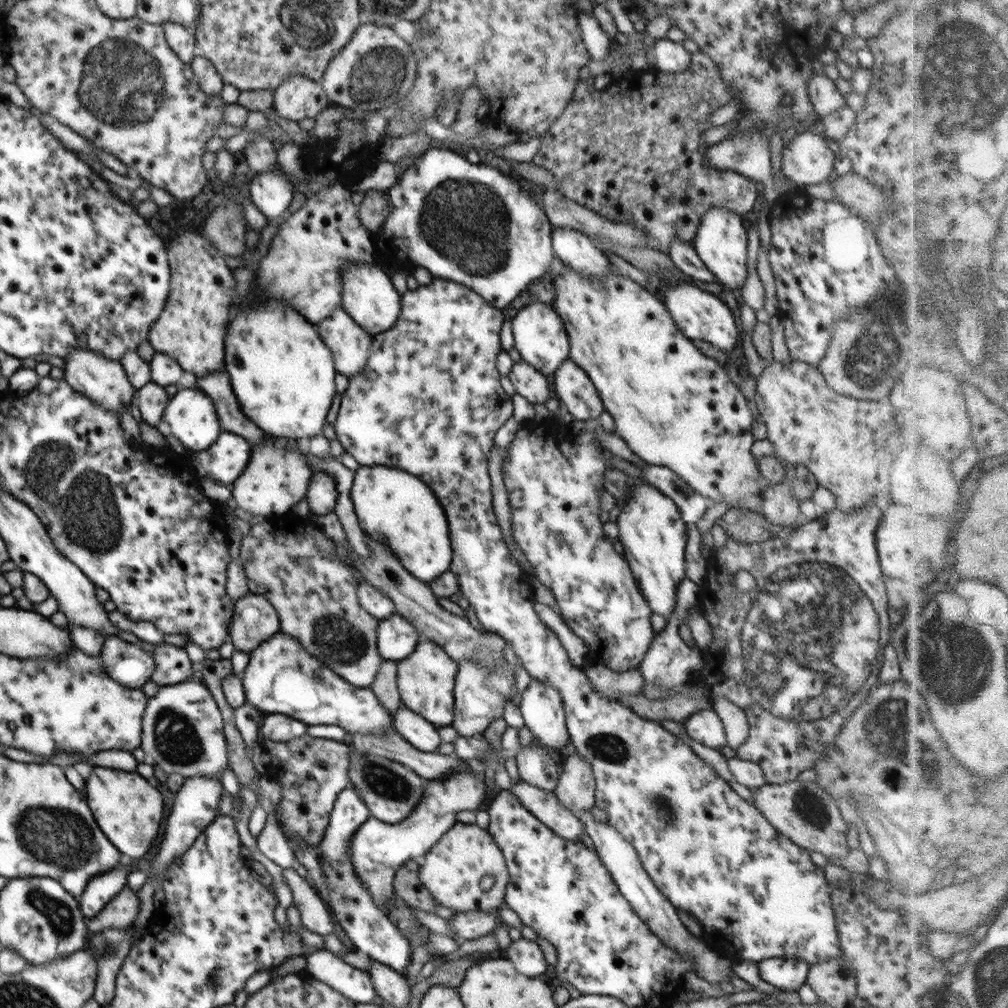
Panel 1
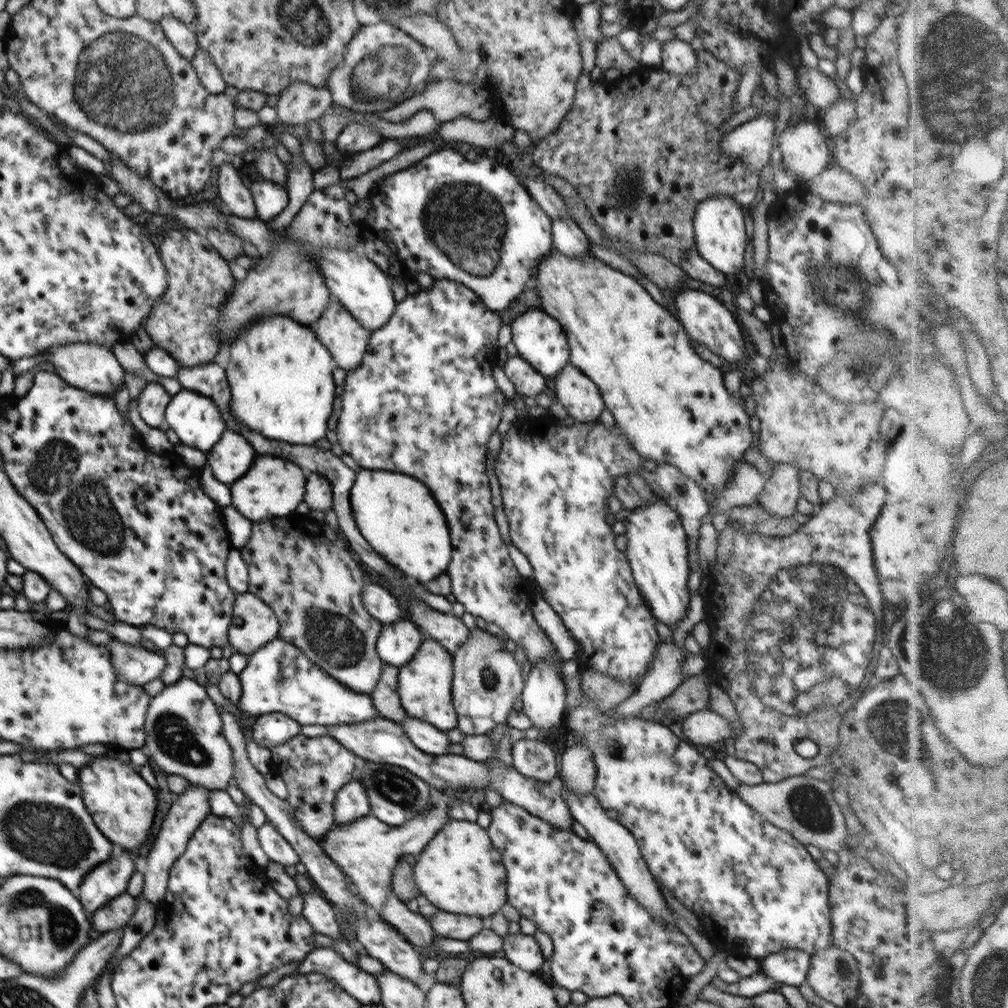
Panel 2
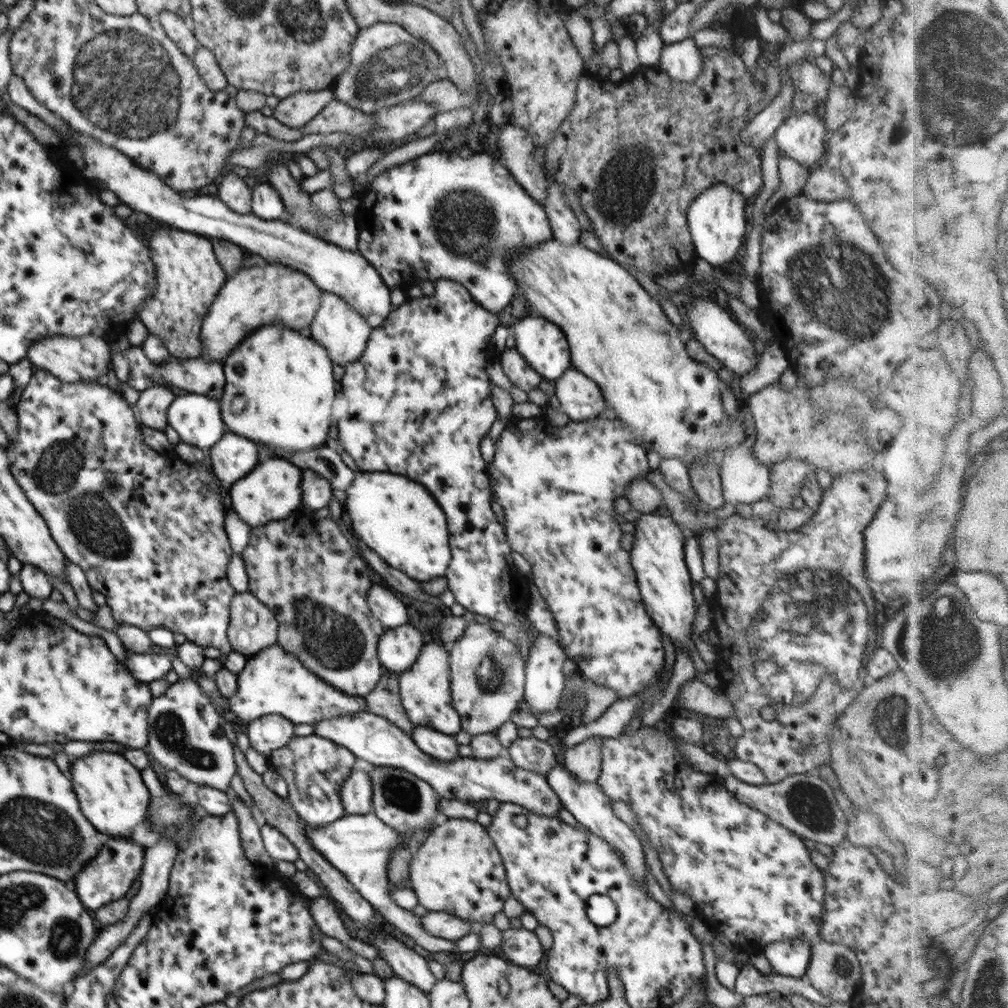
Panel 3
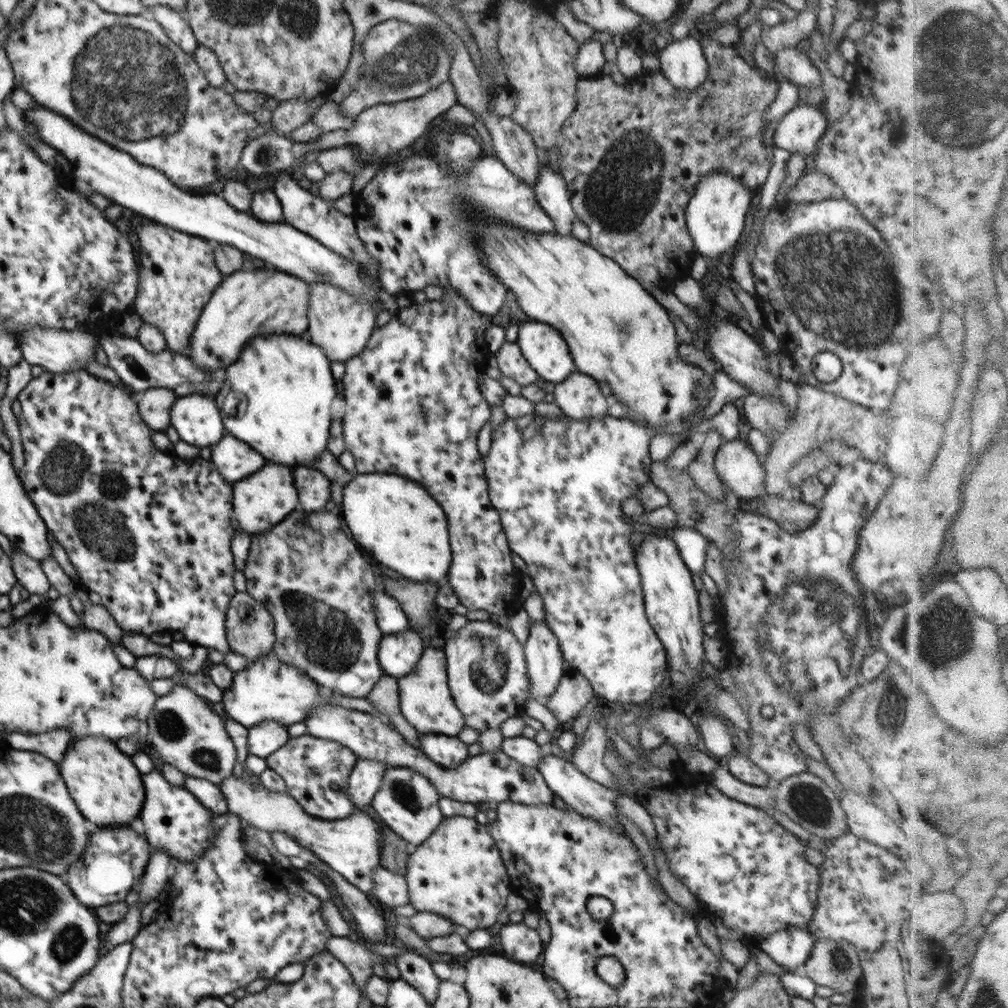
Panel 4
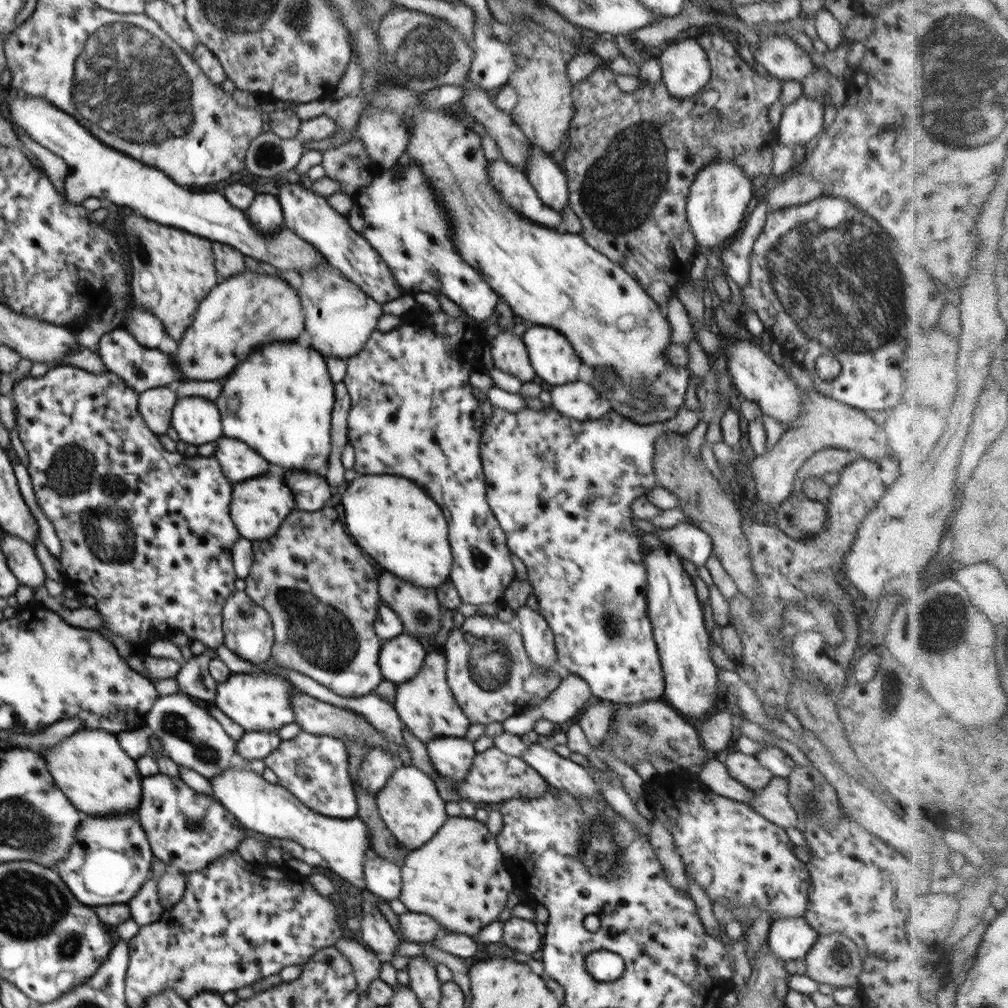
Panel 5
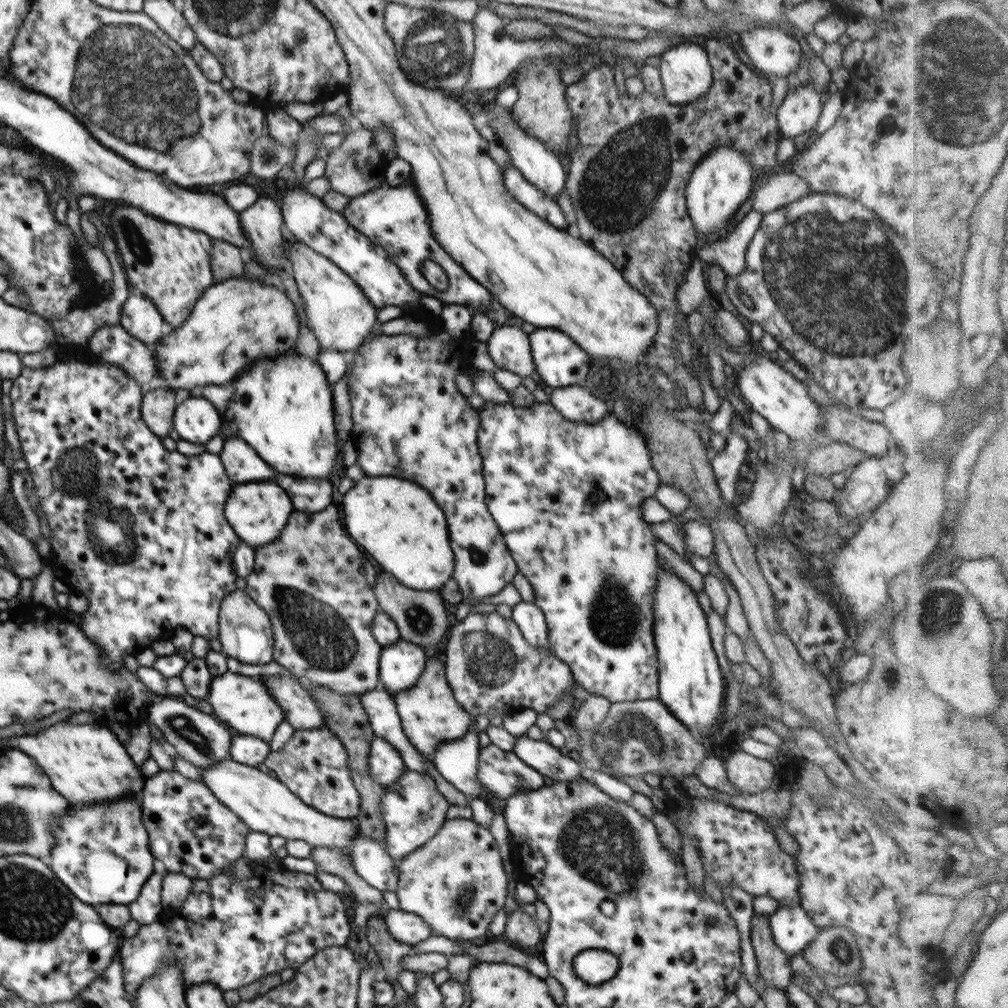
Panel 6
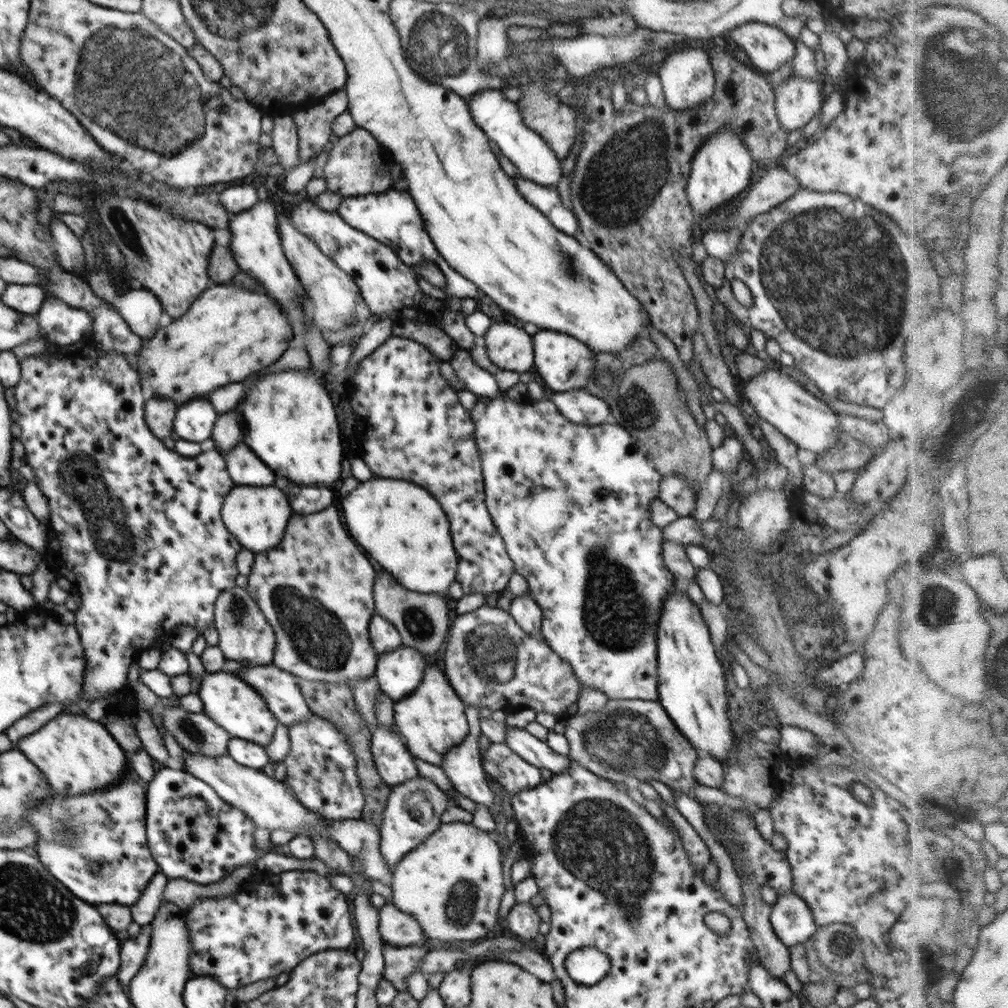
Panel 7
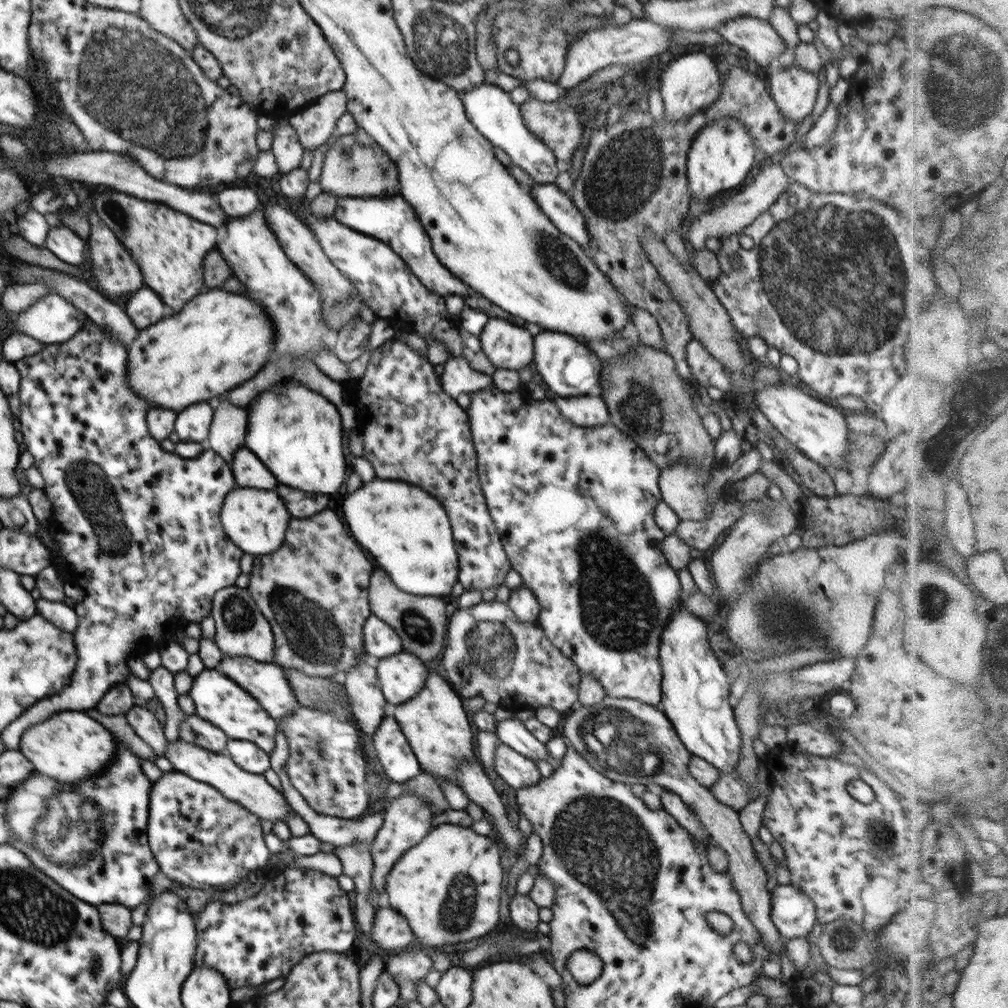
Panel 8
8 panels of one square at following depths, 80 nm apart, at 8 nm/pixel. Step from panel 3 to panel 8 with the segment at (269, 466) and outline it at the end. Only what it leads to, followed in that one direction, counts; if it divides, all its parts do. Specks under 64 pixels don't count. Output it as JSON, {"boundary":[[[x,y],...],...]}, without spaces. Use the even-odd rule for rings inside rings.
{"boundary":[[[238,487],[232,489],[224,499],[221,509],[221,523],[232,542],[243,553],[263,555],[274,552],[285,541],[290,514],[276,490],[256,490]]]}

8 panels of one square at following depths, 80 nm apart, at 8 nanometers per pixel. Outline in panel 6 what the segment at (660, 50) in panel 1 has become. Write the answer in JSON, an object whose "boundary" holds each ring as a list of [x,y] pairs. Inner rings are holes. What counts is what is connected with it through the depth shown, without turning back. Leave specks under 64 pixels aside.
{"boundary":[[[683,43],[675,47],[669,47],[656,60],[663,84],[662,94],[670,104],[688,104],[698,98],[702,98],[713,83],[713,70],[709,63],[706,49],[700,45]]]}

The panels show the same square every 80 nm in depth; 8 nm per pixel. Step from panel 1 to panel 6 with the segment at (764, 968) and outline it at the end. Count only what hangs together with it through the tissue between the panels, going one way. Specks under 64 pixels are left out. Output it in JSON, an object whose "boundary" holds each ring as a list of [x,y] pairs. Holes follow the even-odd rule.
{"boundary":[[[799,904],[779,906],[769,917],[773,941],[786,954],[802,955],[803,950],[814,940],[819,928]]]}

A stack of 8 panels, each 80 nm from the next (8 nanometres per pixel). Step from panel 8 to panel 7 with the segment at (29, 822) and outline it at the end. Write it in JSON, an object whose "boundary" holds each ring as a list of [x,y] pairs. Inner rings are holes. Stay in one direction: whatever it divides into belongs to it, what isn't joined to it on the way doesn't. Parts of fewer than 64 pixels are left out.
{"boundary":[[[129,763],[122,779],[108,789],[76,796],[63,795],[54,790],[44,802],[29,806],[23,816],[39,836],[32,854],[80,900],[91,905],[123,904],[131,907],[142,896],[152,876],[158,873],[158,863],[147,846],[146,785]]]}

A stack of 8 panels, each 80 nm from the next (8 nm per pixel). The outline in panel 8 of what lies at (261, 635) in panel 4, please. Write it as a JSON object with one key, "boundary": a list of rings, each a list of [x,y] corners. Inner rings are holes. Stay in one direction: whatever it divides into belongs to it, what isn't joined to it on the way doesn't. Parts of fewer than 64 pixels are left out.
{"boundary":[[[234,585],[216,592],[210,614],[215,622],[214,641],[223,656],[246,656],[264,663],[273,662],[275,638],[271,624],[258,610],[256,601],[247,588]]]}

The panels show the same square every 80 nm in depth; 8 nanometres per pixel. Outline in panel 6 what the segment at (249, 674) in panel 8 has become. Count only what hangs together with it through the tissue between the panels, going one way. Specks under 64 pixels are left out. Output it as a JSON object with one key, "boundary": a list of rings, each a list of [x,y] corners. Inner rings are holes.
{"boundary":[[[262,675],[260,679],[282,708],[284,720],[295,730],[325,728],[326,720],[318,701],[296,679],[287,675]]]}

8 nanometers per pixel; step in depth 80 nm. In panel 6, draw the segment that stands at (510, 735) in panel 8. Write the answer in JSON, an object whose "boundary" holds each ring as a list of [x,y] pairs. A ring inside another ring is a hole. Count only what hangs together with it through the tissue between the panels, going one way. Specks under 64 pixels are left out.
{"boundary":[[[526,735],[518,736],[512,752],[554,782],[574,783],[588,774],[583,772],[578,761],[568,755],[564,756],[546,740],[531,740]]]}

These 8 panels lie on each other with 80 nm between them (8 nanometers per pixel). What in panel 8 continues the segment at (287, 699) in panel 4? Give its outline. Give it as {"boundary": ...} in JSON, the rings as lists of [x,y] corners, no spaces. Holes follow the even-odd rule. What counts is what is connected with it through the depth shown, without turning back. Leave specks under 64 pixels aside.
{"boundary":[[[205,668],[195,678],[188,695],[194,701],[195,715],[220,728],[229,739],[248,740],[269,755],[275,750],[278,722],[258,704],[256,698],[224,673]]]}

